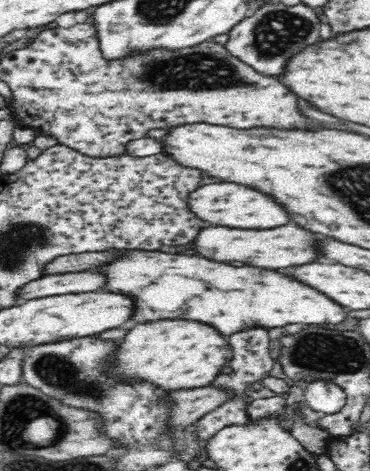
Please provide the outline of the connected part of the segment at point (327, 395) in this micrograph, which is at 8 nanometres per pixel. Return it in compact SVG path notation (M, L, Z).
M316 379L316 381L308 382L304 397L314 411L320 411L325 415L338 413L347 401L344 388L326 379Z

